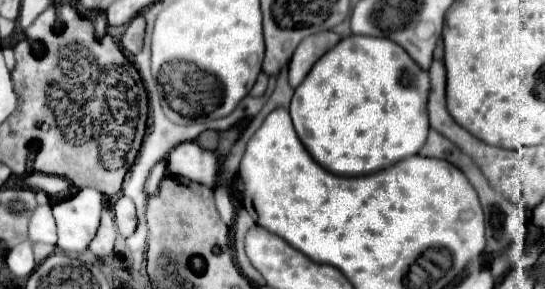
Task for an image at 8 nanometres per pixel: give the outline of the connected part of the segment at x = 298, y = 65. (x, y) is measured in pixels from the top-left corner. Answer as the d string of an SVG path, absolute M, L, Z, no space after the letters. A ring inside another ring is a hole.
M321 31L317 35L311 35L309 39L301 41L301 45L297 47L297 51L291 57L289 63L289 85L295 89L301 79L305 79L305 75L309 73L309 69L313 67L313 63L325 55L331 47L337 45L341 37L333 31Z

